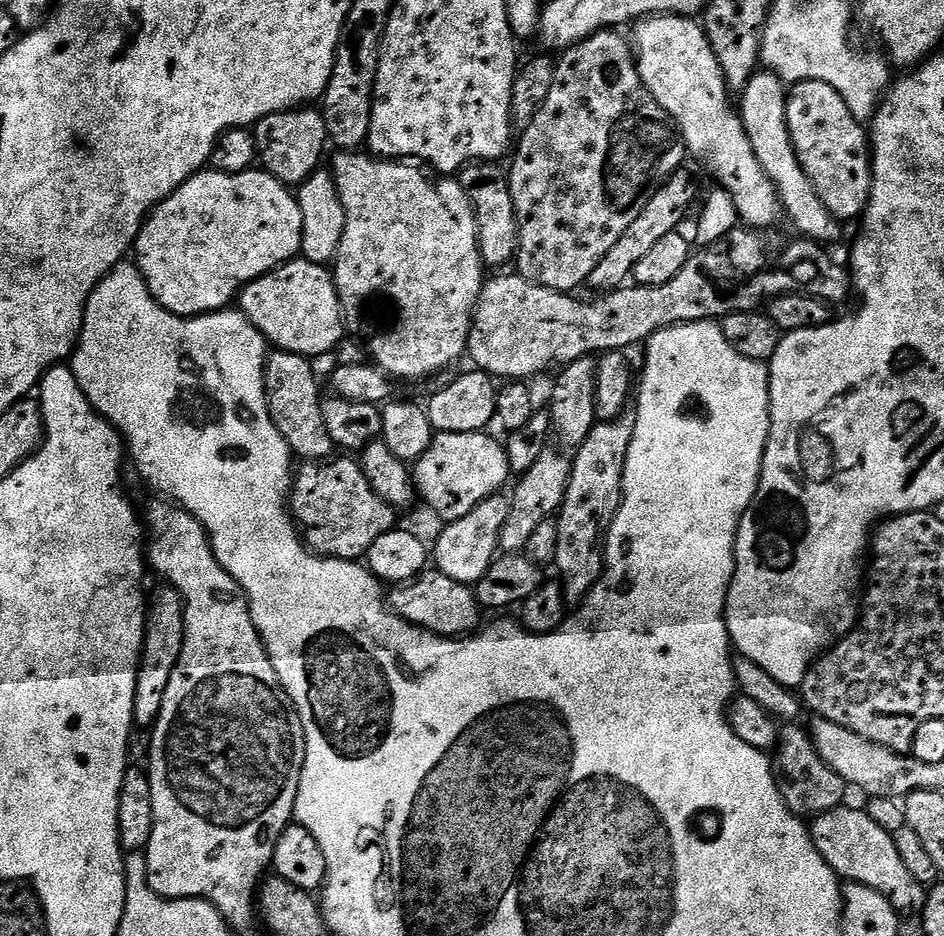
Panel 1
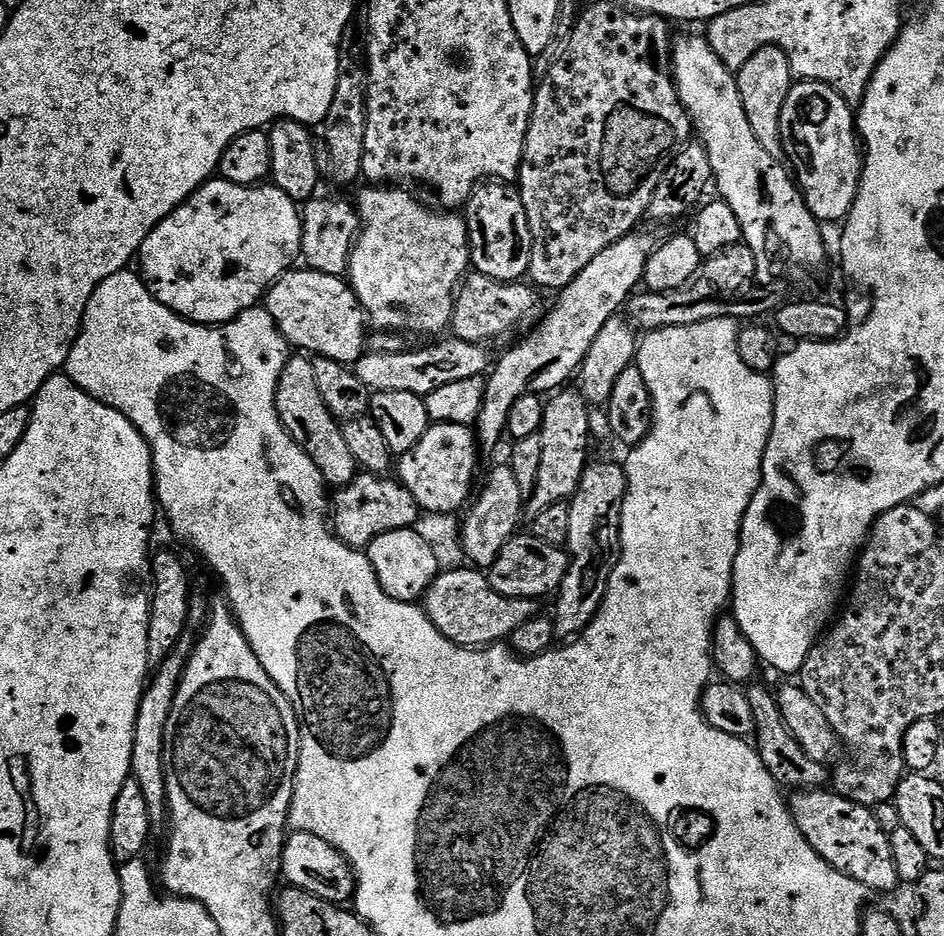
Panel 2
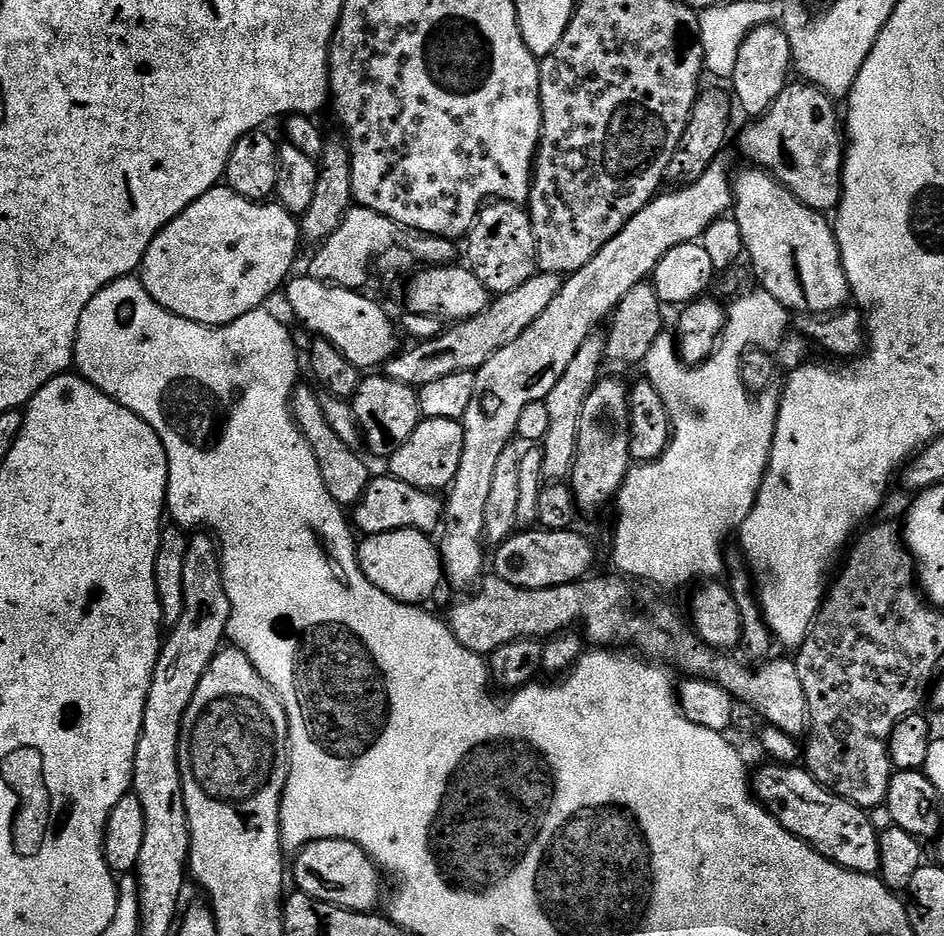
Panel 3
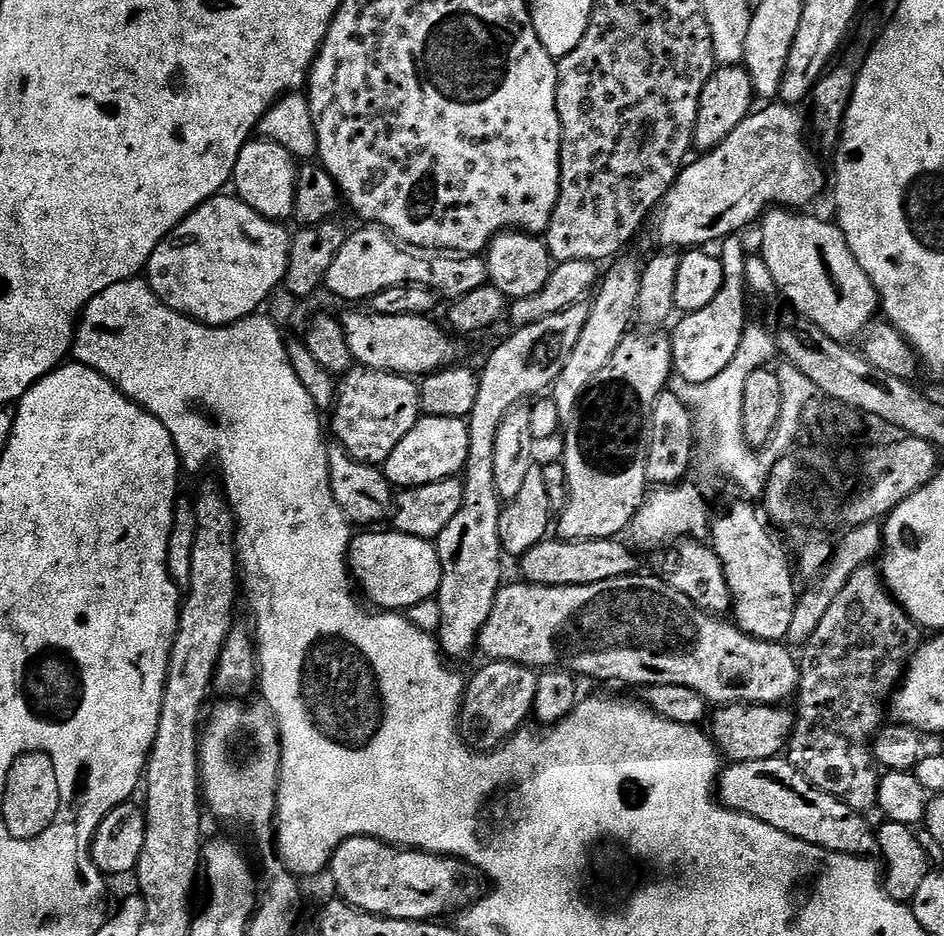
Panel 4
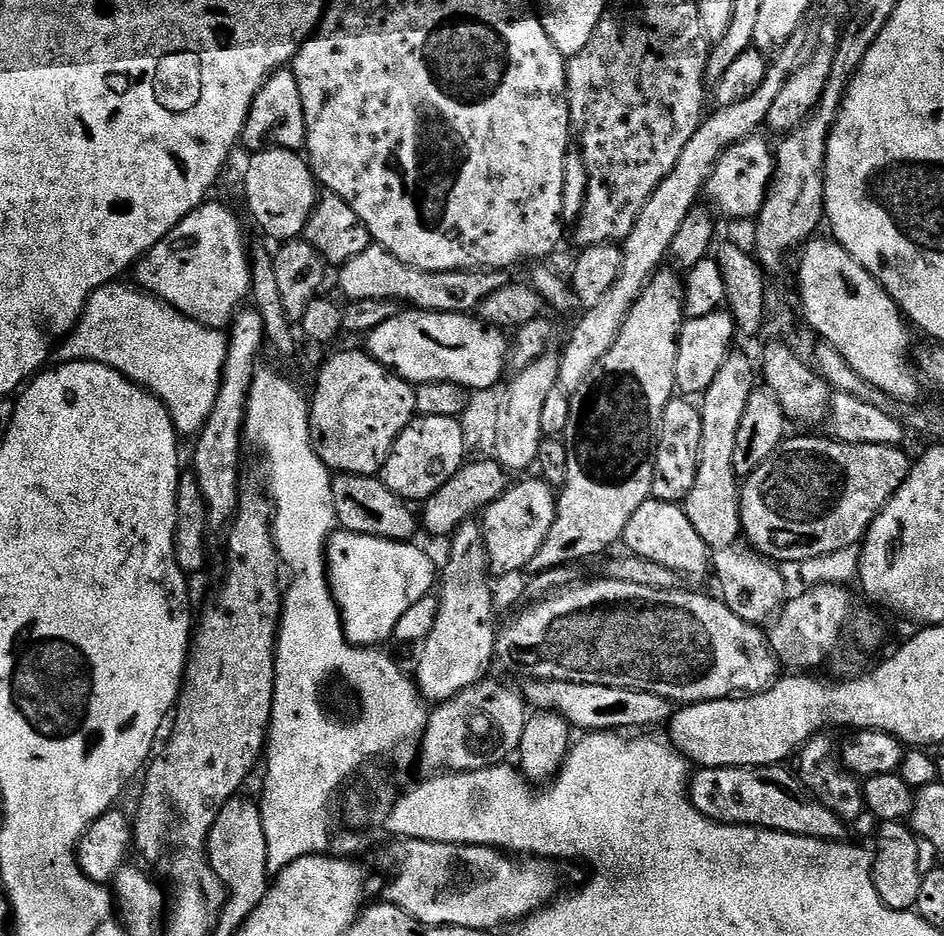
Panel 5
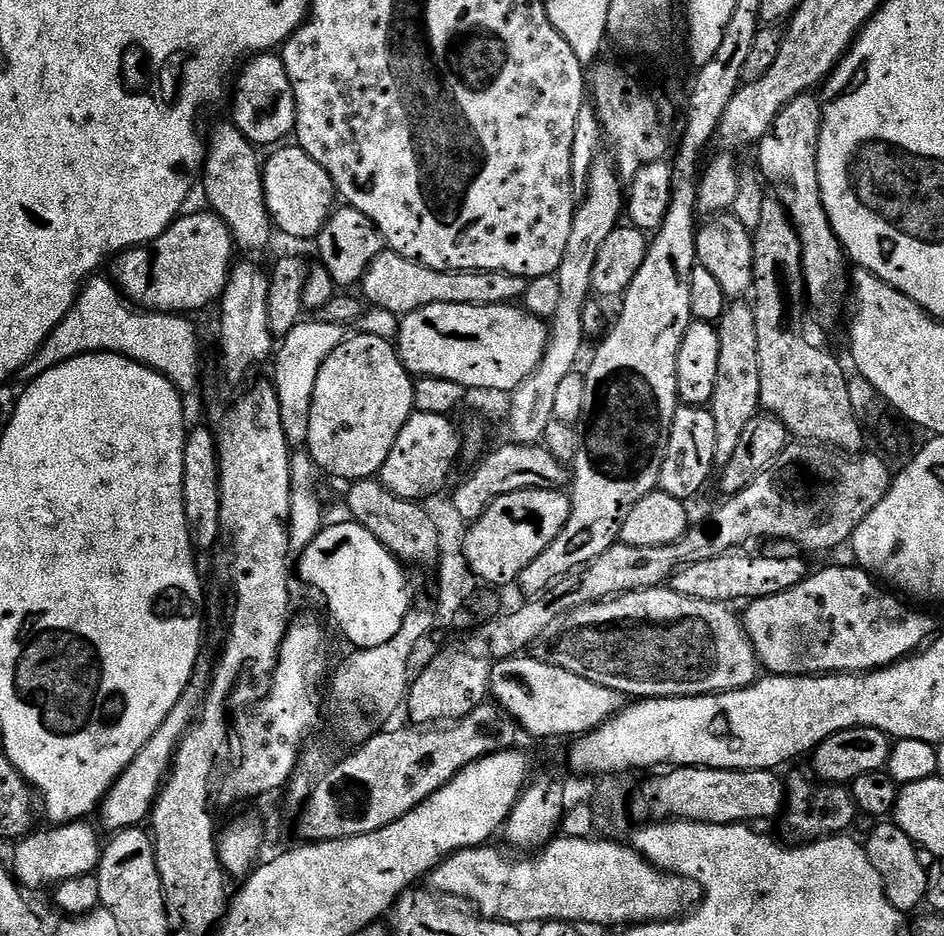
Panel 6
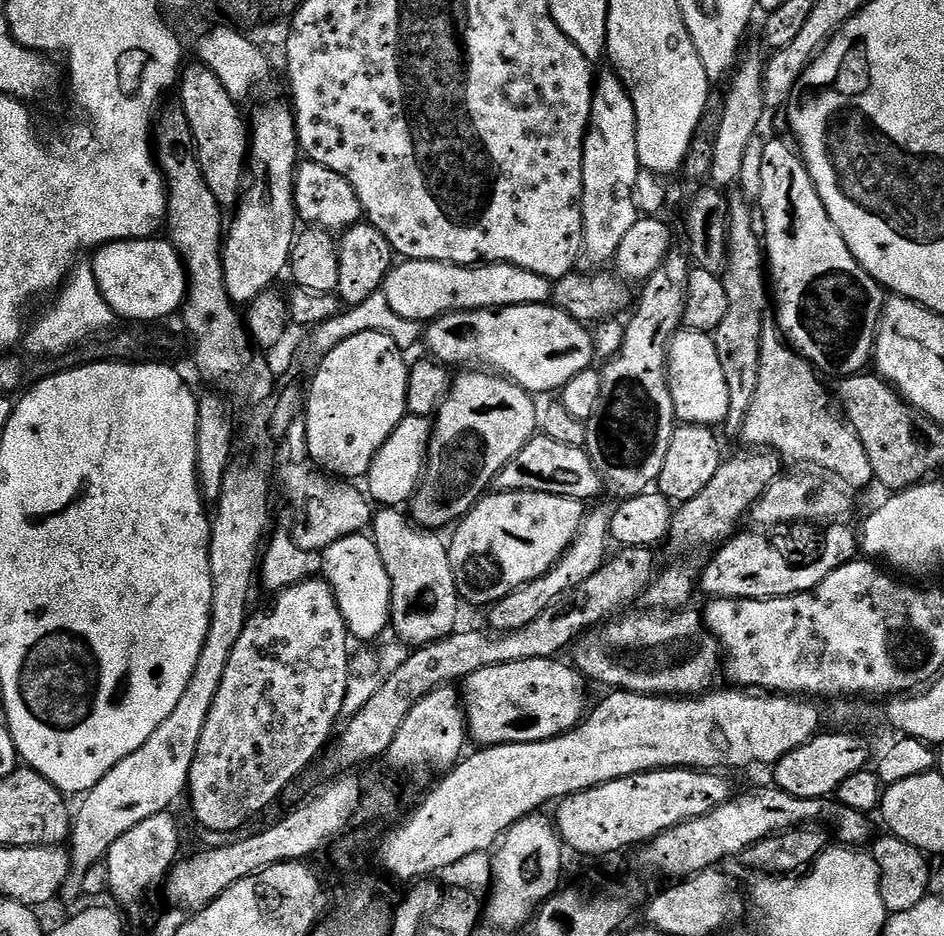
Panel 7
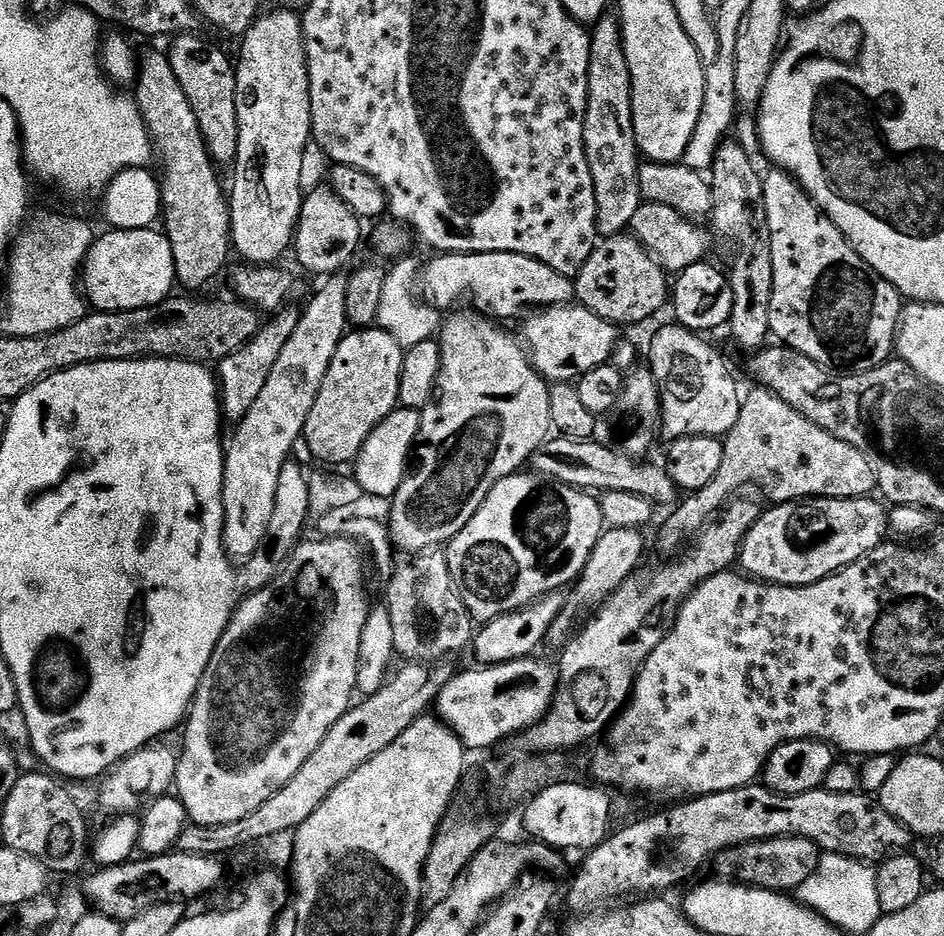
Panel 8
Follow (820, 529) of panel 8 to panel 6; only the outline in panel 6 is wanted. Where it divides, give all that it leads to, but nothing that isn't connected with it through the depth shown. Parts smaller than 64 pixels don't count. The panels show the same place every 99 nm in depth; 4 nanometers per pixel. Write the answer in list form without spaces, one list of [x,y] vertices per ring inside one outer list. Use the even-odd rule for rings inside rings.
[[[727,554],[710,561],[694,562],[687,564],[685,568],[678,569],[670,579],[672,591],[682,594],[686,598],[698,598],[706,602],[715,604],[728,604],[732,600],[744,600],[751,602],[760,600],[764,596],[773,596],[779,592],[784,592],[788,588],[793,588],[795,584],[804,581],[805,576],[809,575],[810,567],[800,556],[738,556],[742,554]]]

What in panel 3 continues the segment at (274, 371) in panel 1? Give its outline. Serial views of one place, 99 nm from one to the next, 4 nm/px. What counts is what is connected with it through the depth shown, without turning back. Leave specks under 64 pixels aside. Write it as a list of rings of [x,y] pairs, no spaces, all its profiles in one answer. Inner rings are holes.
[[[304,386],[297,387],[292,394],[292,417],[300,427],[300,433],[308,439],[308,444],[314,450],[314,458],[318,458],[318,470],[322,470],[322,482],[326,482],[326,490],[330,490],[330,498],[342,506],[355,506],[364,497],[368,488],[370,473],[362,461],[356,457],[357,453],[330,430],[326,418],[322,414],[322,402],[319,395]]]

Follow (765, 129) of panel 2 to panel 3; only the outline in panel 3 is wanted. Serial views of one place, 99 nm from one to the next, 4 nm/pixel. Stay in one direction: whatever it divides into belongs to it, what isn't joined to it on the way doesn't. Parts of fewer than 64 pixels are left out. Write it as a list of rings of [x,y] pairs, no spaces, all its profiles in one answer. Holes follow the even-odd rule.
[[[763,24],[748,34],[746,42],[742,42],[742,50],[738,50],[738,58],[734,66],[734,74],[730,77],[731,91],[735,103],[745,112],[748,118],[759,118],[767,114],[774,106],[778,94],[790,82],[788,71],[793,71],[792,47],[784,29],[776,24]]]

